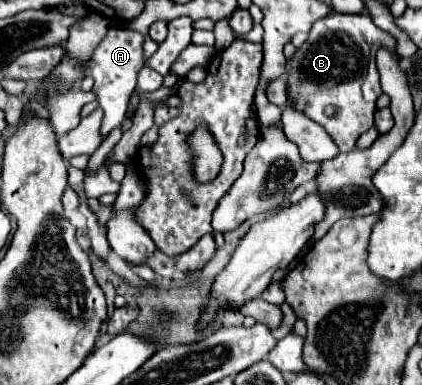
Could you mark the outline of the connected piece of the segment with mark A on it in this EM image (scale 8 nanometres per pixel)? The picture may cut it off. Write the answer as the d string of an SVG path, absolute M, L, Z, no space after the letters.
M109 27L107 35L103 37L103 41L95 47L95 51L91 55L89 73L95 79L93 93L97 97L99 107L105 111L103 125L101 125L103 135L107 135L113 127L121 125L121 121L123 121L129 97L137 87L137 75L139 75L141 67L145 65L143 41L145 41L145 35L139 31L131 31L125 27Z

